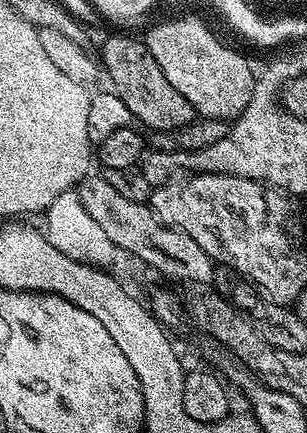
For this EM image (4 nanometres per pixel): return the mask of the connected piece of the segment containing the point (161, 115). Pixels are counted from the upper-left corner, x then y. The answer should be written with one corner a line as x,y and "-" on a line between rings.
111,36
103,44
103,56
106,75
115,83
112,84
114,91
118,92
125,106
129,106
132,117
136,121
140,120
138,123
144,129
152,128
155,132
171,134
176,129
196,121
195,107
184,96
177,94
173,86
169,86
169,78
161,74
161,66
157,66
157,58
153,58
153,54
142,39
134,40
131,36

